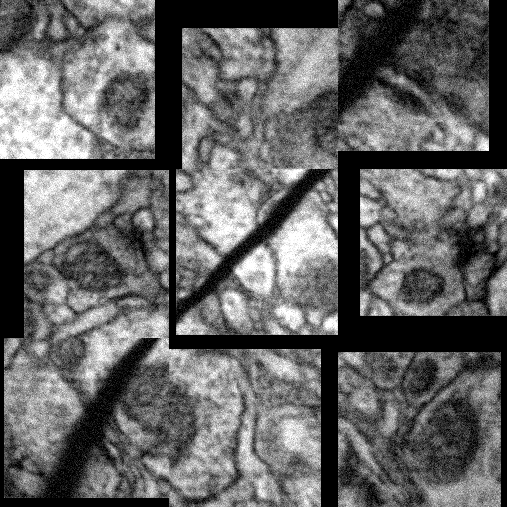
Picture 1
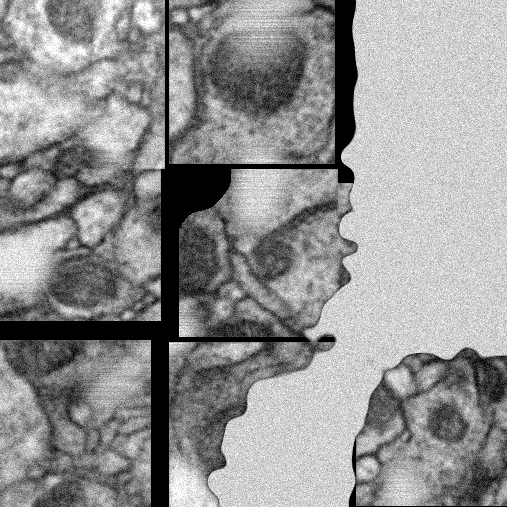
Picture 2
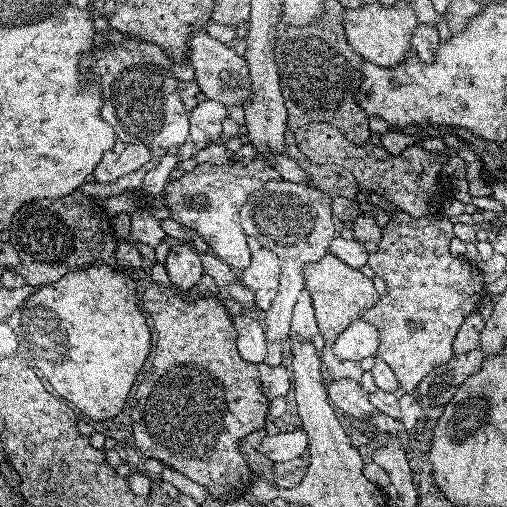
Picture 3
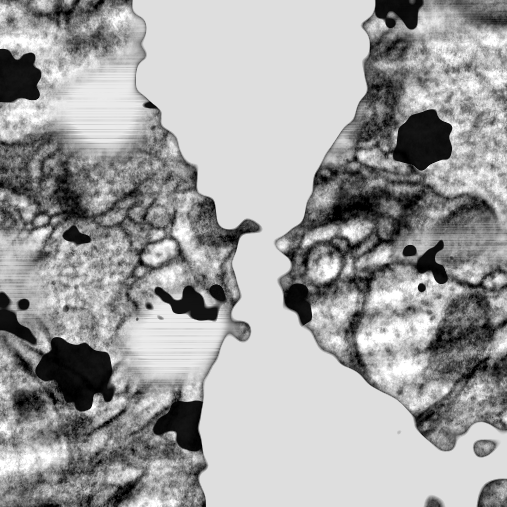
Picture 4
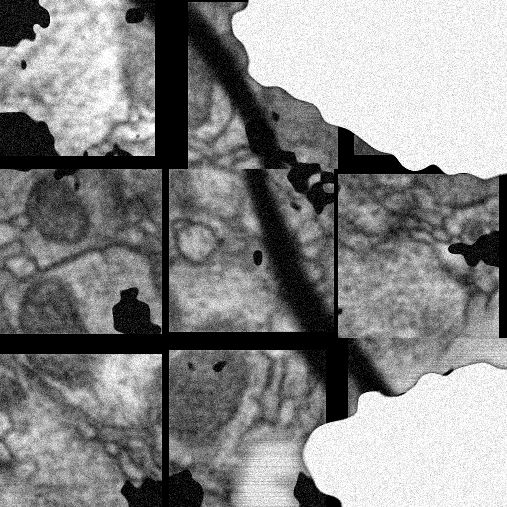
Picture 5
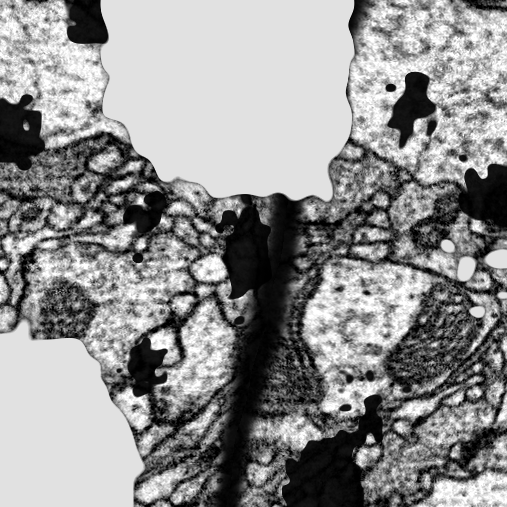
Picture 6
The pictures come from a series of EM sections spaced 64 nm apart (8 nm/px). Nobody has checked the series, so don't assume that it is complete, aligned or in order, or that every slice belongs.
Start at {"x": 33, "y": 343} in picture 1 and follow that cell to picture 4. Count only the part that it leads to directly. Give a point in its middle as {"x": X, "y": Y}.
{"x": 505, "y": 340}

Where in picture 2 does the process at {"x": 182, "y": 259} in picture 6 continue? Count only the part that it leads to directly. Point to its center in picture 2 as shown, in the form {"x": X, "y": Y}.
{"x": 449, "y": 426}

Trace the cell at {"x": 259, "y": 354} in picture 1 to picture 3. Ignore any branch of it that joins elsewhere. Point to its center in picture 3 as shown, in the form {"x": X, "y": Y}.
{"x": 347, "y": 395}

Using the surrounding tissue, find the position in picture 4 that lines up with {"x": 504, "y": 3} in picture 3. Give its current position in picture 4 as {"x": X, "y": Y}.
{"x": 2, "y": 3}

